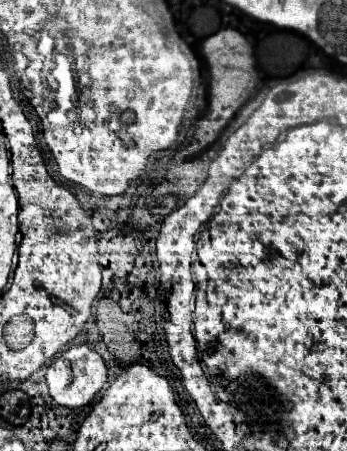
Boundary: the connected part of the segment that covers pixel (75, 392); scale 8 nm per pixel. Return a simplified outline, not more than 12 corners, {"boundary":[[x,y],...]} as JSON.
{"boundary":[[86,344],[46,368],[56,404],[82,408],[102,390],[108,370]]}

